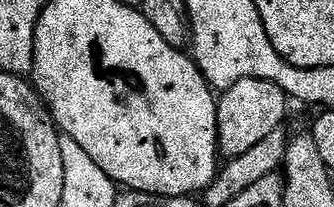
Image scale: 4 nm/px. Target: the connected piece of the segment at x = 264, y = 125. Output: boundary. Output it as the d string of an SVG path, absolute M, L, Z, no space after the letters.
M264 79L237 81L228 91L217 99L217 133L219 134L219 153L224 160L241 157L241 153L253 149L260 141L265 141L269 133L284 126L289 97L277 85Z

